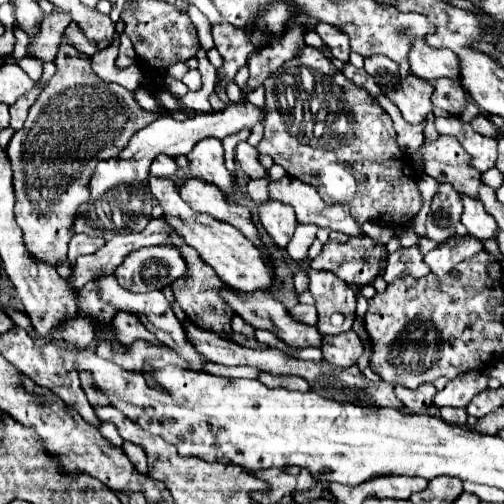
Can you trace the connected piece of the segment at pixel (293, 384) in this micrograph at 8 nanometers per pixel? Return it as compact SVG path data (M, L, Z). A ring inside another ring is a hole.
M278 376L278 386L284 386L286 390L300 390L300 392L306 392L310 390L308 382L304 378L296 378L296 376Z

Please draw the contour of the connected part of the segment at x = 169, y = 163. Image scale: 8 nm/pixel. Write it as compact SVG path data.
M158 156L152 162L150 174L152 176L168 176L168 178L172 178L176 174L176 170L178 170L178 166L176 166L174 158L170 158L170 156Z

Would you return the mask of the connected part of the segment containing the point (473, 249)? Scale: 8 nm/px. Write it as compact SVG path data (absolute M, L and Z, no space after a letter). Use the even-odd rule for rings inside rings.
M452 236L438 248L430 250L424 260L436 276L446 276L458 262L472 258L480 250L484 250L484 244L474 236Z

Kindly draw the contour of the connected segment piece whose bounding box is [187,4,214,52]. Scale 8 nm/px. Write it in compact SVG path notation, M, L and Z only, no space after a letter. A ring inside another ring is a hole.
M192 4L188 7L187 13L196 28L198 28L198 38L200 38L202 50L206 50L206 52L212 50L214 40L212 40L212 24L210 24L210 20Z

